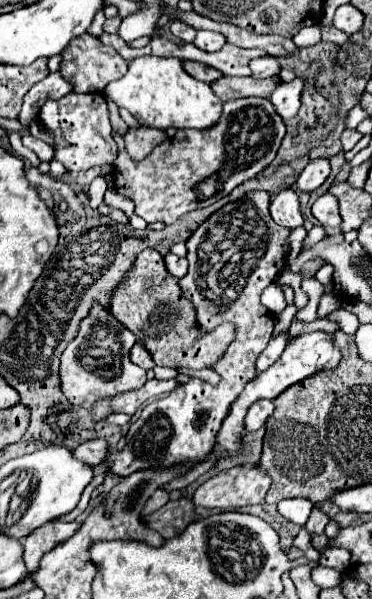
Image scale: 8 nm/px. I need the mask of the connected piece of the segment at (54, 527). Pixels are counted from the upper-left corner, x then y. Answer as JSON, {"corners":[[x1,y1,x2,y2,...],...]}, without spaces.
{"corners":[[47,522,41,528,33,530,27,540,25,540,25,552,23,552,23,560,27,564,27,570,33,572,39,566,39,558,49,552,53,546,65,542,69,536,73,536,77,532,79,524,77,522]]}

